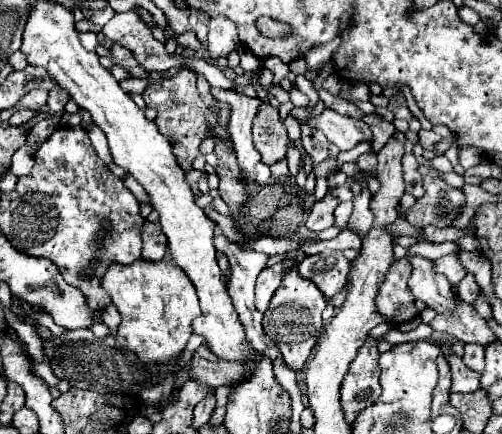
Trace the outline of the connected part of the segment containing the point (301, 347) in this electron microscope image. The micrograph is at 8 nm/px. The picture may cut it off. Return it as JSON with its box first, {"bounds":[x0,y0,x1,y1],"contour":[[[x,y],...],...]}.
{"bounds":[263,259,327,371],"contour":[[[283,259],[283,267],[285,267],[285,275],[283,281],[279,285],[279,289],[273,293],[273,299],[269,301],[269,309],[263,315],[263,331],[275,341],[277,349],[283,355],[283,361],[299,371],[307,357],[311,355],[313,345],[319,339],[319,331],[321,331],[321,313],[327,305],[323,293],[317,289],[317,285],[313,285],[311,281],[307,281],[305,277],[299,275],[297,267],[299,261],[297,259]]]}

